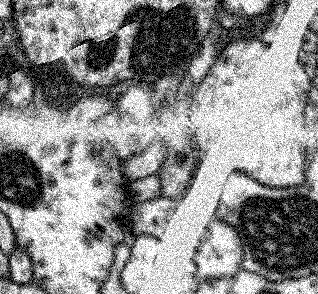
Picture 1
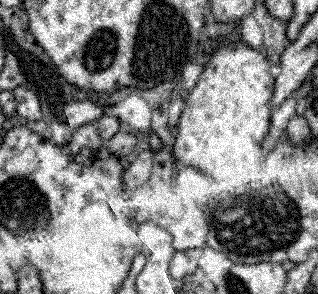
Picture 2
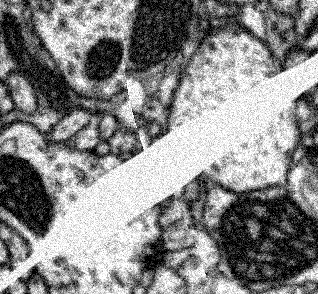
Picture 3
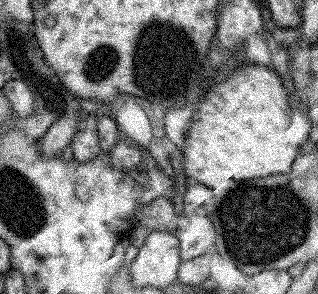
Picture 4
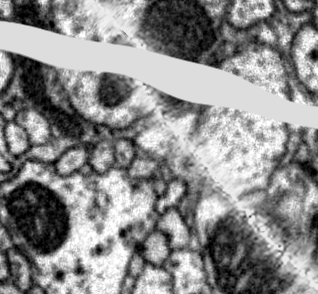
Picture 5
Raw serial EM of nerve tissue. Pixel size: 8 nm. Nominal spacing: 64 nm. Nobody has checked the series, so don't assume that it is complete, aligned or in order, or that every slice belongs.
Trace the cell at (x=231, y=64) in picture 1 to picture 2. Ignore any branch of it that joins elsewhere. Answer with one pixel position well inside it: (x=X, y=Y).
(x=222, y=127)

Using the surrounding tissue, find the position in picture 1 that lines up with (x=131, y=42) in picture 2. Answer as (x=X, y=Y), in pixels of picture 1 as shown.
(x=132, y=42)

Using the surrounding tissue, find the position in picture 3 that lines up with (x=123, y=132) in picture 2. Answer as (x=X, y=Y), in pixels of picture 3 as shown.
(x=121, y=130)

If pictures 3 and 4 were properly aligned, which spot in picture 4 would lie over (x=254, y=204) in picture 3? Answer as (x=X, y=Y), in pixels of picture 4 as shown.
(x=252, y=188)

